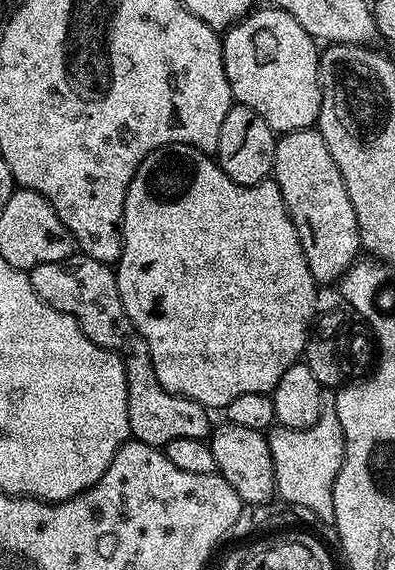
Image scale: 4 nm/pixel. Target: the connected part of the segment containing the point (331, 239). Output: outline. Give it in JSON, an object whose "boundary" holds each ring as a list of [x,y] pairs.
{"boundary":[[[316,127],[278,136],[271,177],[277,182],[283,195],[283,203],[287,207],[289,218],[303,247],[307,267],[311,267],[311,275],[317,280],[318,286],[325,287],[332,281],[333,284],[340,282],[358,256],[361,240],[355,223],[355,207],[351,207],[351,199],[347,199],[347,187],[343,183],[343,175],[339,175],[339,167],[335,167],[335,159],[331,159],[331,151],[327,151],[327,143]]]}

